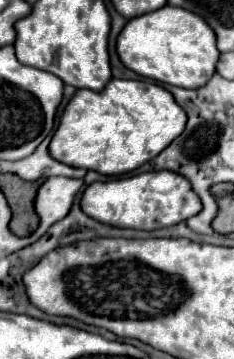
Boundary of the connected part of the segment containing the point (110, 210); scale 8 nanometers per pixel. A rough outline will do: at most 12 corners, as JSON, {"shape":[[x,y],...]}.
{"shape":[[181,174],[93,182],[81,210],[135,230],[175,226],[201,210]]}

